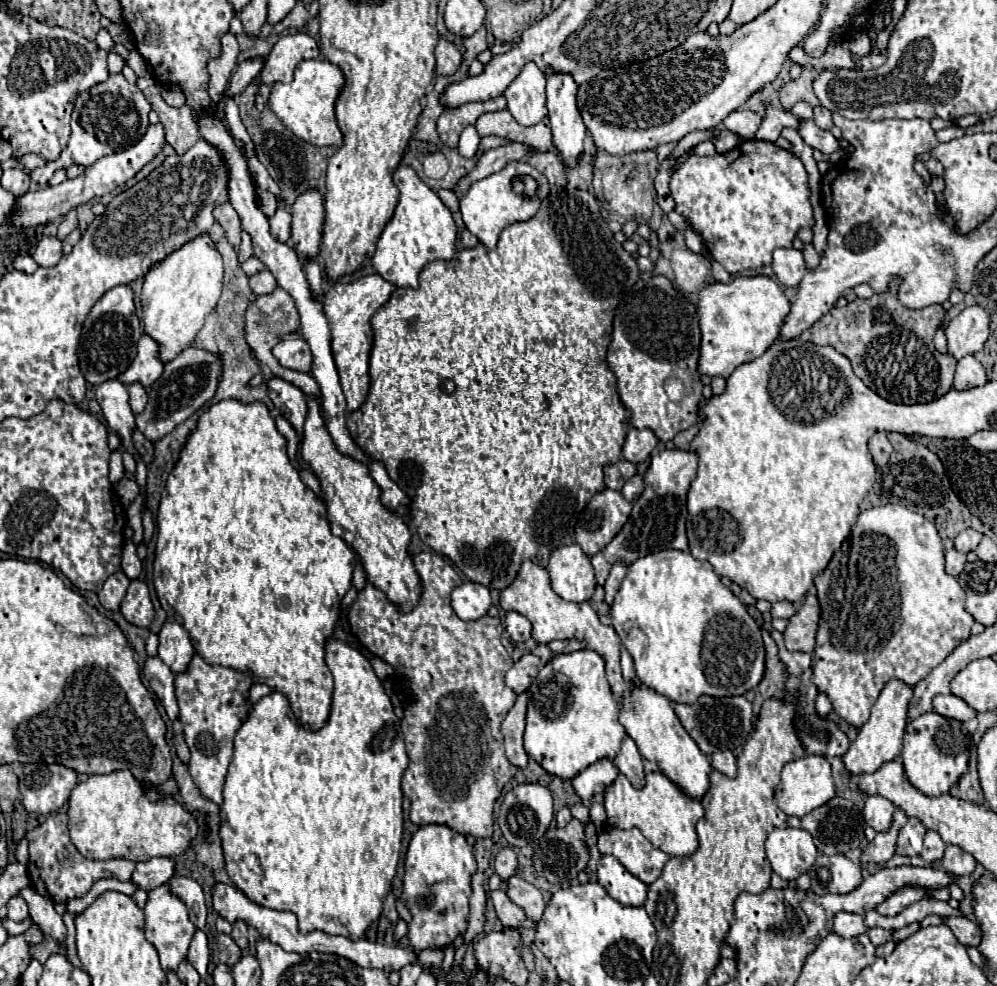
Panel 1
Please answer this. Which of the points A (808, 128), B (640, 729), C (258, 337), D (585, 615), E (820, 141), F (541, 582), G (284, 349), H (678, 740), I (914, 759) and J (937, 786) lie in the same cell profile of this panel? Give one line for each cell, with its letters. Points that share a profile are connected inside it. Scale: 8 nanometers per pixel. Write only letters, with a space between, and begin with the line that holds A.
A E
B H
C
D F
G
I J

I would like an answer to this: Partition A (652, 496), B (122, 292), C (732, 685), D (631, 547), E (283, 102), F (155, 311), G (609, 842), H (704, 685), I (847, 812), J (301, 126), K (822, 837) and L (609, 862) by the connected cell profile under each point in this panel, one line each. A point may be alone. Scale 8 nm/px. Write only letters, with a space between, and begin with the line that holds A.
A D
B
C H
E J
F
G
I K
L

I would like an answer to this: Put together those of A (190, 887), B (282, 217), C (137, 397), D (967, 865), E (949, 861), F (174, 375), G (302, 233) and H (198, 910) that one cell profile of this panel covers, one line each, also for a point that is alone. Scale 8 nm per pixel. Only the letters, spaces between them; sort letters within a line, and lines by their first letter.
A H
B
C
D E
F
G

